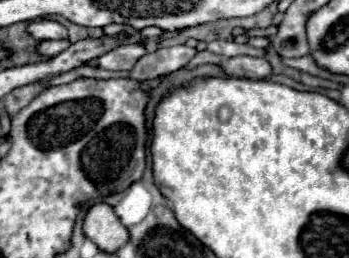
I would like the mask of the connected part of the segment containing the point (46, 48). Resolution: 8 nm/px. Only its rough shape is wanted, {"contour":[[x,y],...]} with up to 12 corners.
{"contour":[[47,40],[37,46],[37,54],[53,58],[71,44],[69,40]]}

